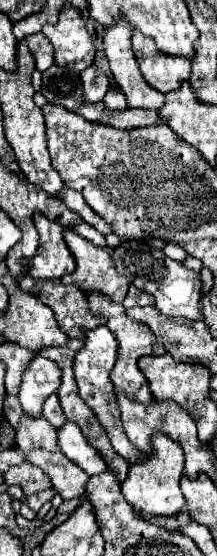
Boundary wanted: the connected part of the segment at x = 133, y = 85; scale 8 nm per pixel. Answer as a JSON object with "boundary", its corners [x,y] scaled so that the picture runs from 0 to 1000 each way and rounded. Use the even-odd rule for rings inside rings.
{"boundary":[[[558,36],[558,43],[530,43],[521,50],[493,50],[475,79],[484,101],[502,108],[539,155],[585,173],[594,194],[733,201],[760,187],[760,169],[724,165],[659,144],[604,90],[604,61],[613,54],[594,50],[594,43],[576,43],[576,36]]]}

